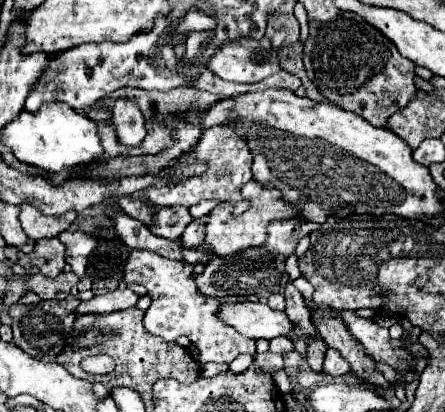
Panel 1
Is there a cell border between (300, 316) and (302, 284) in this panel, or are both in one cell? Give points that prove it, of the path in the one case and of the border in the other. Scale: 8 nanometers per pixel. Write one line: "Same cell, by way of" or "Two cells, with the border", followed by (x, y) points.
Two cells, with the border (291, 283), (300, 291), (300, 294), (302, 294), (302, 296), (304, 297), (305, 303), (307, 304), (307, 307), (310, 309), (311, 313)

